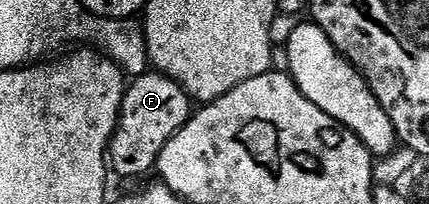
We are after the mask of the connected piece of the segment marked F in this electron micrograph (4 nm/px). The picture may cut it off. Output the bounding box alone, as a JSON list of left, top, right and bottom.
[108,72,193,178]

